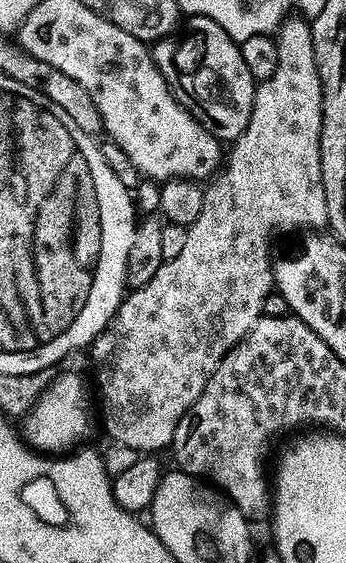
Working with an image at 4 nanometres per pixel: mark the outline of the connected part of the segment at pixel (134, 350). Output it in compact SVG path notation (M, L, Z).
M287 17L278 26L277 30L274 32L273 38L275 40L275 68L273 73L268 79L258 80L257 86L255 88L255 96L253 97L253 113L249 117L249 125L245 129L245 133L241 133L241 137L237 137L234 143L230 144L228 153L225 155L225 162L220 166L217 174L206 184L203 193L203 204L201 205L201 213L197 213L197 221L193 221L191 226L187 228L187 236L185 237L185 245L181 248L181 253L178 257L173 257L168 259L160 265L157 269L157 273L153 273L153 277L149 277L149 285L144 287L134 288L124 298L123 302L120 303L119 307L115 311L115 315L107 322L107 327L103 332L95 338L94 343L91 344L89 348L89 354L91 354L91 359L95 362L95 383L99 386L99 399L103 402L103 427L107 430L107 435L111 439L116 439L123 447L128 447L131 451L139 451L135 453L159 453L159 451L164 447L164 449L170 448L173 437L175 436L175 430L177 425L181 421L181 417L188 409L193 405L193 401L197 401L201 397L201 393L205 389L205 385L209 381L209 377L217 369L219 362L224 359L225 356L231 349L238 345L241 340L249 333L249 329L253 329L253 325L260 317L263 315L263 306L265 305L265 297L269 297L273 294L273 254L271 255L271 238L274 237L278 231L299 231L302 232L304 229L323 229L327 227L326 219L326 205L325 205L325 192L324 186L321 183L321 158L320 158L320 140L321 140L321 119L322 119L322 85L321 78L318 76L317 64L314 60L313 53L313 37L311 36L311 24L306 18L295 17L299 19L292 19L292 17Z

